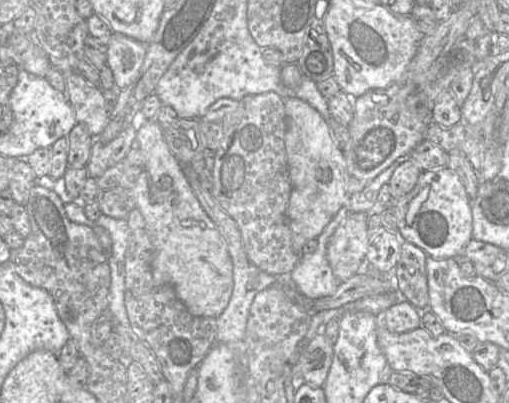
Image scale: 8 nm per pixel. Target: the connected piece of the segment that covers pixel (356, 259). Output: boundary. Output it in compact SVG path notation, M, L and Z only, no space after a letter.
M377 203L367 212L349 213L330 237L327 260L334 276L342 282L357 274L366 260L369 244L368 219L391 204Z

